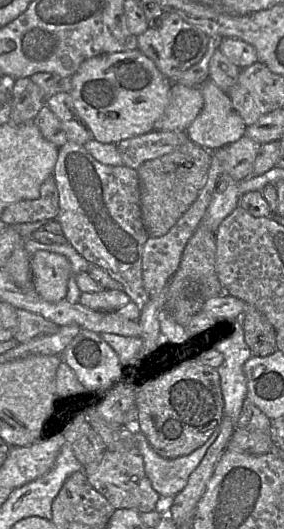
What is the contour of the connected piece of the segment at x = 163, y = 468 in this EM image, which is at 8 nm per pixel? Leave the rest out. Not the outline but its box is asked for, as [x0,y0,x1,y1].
[135,428,219,497]

